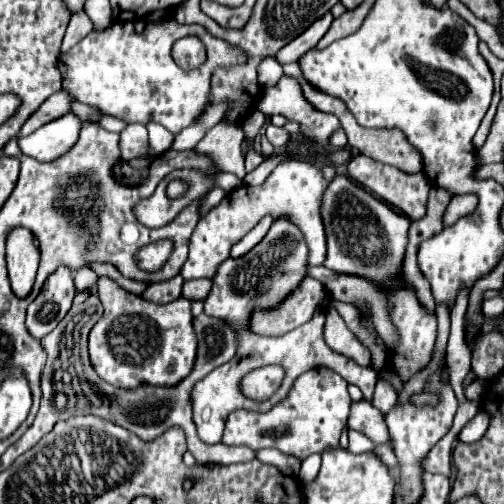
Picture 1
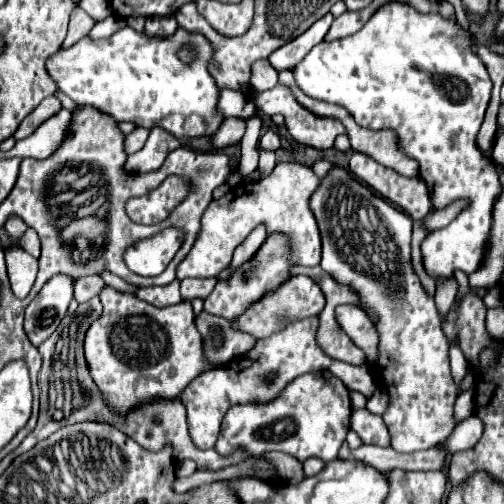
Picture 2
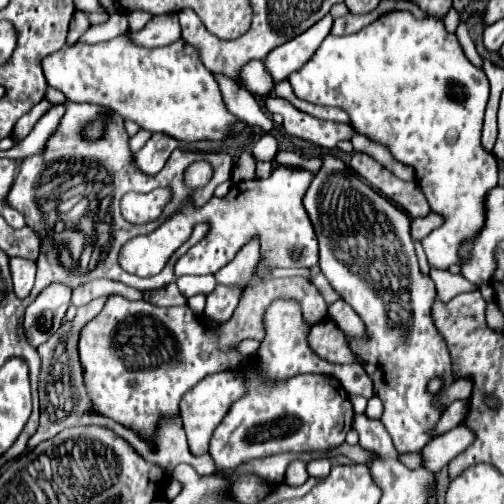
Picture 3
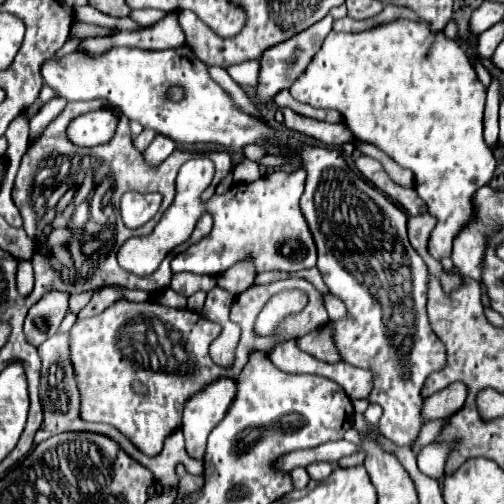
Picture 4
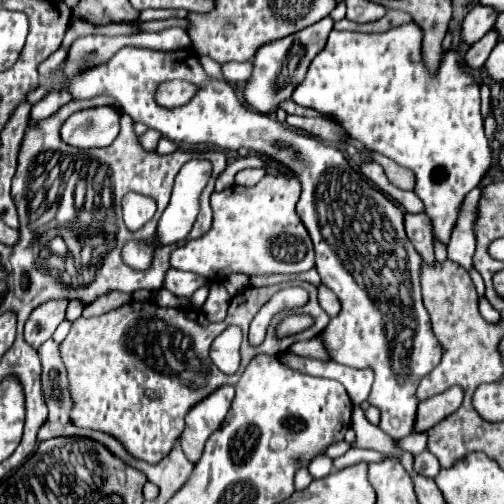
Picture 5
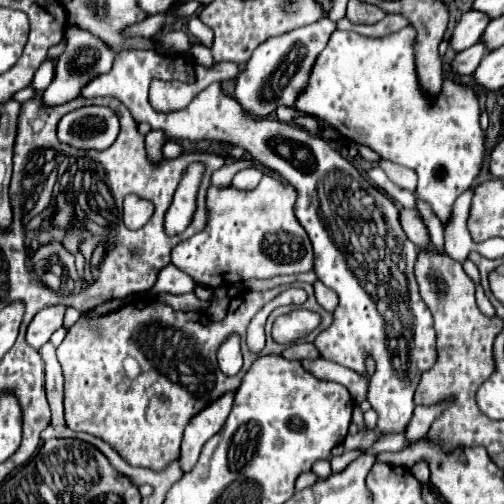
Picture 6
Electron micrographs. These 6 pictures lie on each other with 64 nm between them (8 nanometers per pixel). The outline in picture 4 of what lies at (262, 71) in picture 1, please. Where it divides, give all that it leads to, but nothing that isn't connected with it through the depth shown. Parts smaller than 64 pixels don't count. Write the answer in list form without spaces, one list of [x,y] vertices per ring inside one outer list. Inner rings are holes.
[[[256,60],[242,62],[242,64],[236,64],[236,66],[228,68],[228,74],[232,76],[232,80],[236,84],[250,86],[250,88],[256,88],[256,84],[258,84],[258,72],[260,72],[260,62],[256,62]]]

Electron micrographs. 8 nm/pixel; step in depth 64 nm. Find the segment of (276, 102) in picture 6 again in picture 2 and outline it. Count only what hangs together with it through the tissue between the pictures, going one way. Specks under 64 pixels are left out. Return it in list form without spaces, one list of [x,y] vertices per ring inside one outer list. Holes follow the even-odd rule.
[[[332,14],[320,18],[316,24],[312,24],[312,28],[308,28],[302,36],[294,38],[292,42],[284,44],[282,48],[278,48],[276,52],[272,52],[272,56],[268,58],[268,62],[280,72],[280,70],[292,70],[316,44],[320,44],[328,32],[332,24]]]

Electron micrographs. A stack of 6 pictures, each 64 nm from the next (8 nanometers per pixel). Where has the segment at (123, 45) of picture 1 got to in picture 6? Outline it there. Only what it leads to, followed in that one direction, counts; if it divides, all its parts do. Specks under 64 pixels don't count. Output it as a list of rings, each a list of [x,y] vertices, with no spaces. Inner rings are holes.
[[[122,50],[120,54],[116,54],[116,58],[114,58],[114,64],[112,64],[112,68],[110,68],[110,72],[106,72],[106,74],[100,74],[100,76],[96,76],[96,78],[92,78],[88,84],[84,84],[84,88],[80,90],[80,94],[84,96],[84,98],[94,98],[94,96],[112,96],[112,98],[116,98],[116,100],[120,100],[128,110],[130,110],[130,114],[132,114],[132,118],[136,120],[136,122],[146,122],[146,124],[150,124],[154,130],[162,130],[164,134],[166,134],[166,138],[170,138],[170,140],[210,140],[210,142],[218,142],[218,144],[222,144],[222,146],[228,146],[228,148],[232,148],[232,146],[240,146],[240,148],[244,148],[246,152],[250,152],[252,154],[252,158],[256,160],[256,162],[260,162],[264,168],[268,168],[268,170],[274,170],[274,172],[278,172],[280,176],[282,176],[282,180],[286,180],[286,182],[290,182],[296,190],[298,190],[298,200],[296,200],[296,206],[294,206],[294,212],[296,212],[296,218],[298,218],[298,222],[304,226],[304,230],[308,232],[308,236],[310,236],[310,240],[312,240],[312,246],[314,246],[314,272],[316,272],[316,276],[318,276],[318,280],[322,280],[330,290],[334,290],[336,294],[338,294],[338,298],[340,298],[340,304],[338,304],[338,308],[336,308],[336,312],[334,312],[334,322],[330,324],[330,328],[326,328],[324,332],[320,332],[318,334],[318,338],[314,340],[314,344],[316,344],[316,348],[320,350],[320,354],[322,354],[322,358],[326,358],[326,360],[332,360],[332,362],[336,362],[336,364],[342,364],[342,366],[346,366],[346,368],[352,368],[352,370],[356,370],[356,372],[360,372],[360,374],[364,374],[366,372],[366,360],[368,358],[374,358],[374,362],[376,362],[376,372],[368,378],[368,402],[370,402],[370,406],[378,412],[378,430],[380,432],[384,432],[384,434],[404,434],[406,432],[406,428],[408,428],[408,424],[410,424],[410,420],[412,420],[412,412],[414,412],[414,390],[416,390],[416,386],[418,386],[418,380],[420,380],[420,376],[422,376],[422,372],[426,372],[428,368],[430,368],[430,364],[434,364],[436,362],[436,334],[434,334],[434,328],[432,328],[432,314],[428,312],[428,308],[426,308],[426,304],[422,302],[422,298],[420,298],[420,292],[418,292],[418,284],[416,284],[416,276],[414,276],[414,264],[416,264],[416,256],[418,256],[418,248],[404,236],[404,230],[400,228],[400,210],[396,208],[396,204],[386,196],[386,194],[382,194],[376,186],[372,186],[372,184],[368,184],[368,180],[328,142],[328,140],[324,140],[322,136],[316,136],[316,134],[312,134],[312,132],[306,132],[304,128],[300,128],[300,126],[296,126],[296,124],[286,124],[286,122],[278,122],[278,120],[272,120],[272,118],[252,118],[252,114],[248,114],[248,112],[244,112],[244,108],[240,108],[240,104],[232,98],[232,96],[228,96],[224,90],[222,90],[222,84],[220,82],[214,82],[214,84],[210,84],[206,90],[202,90],[186,108],[182,108],[182,110],[176,110],[176,112],[156,112],[154,108],[152,108],[152,104],[150,104],[150,100],[148,100],[148,88],[150,88],[150,82],[154,80],[154,78],[158,78],[158,80],[182,80],[182,82],[194,82],[194,62],[192,62],[192,58],[190,58],[190,54],[158,54],[158,52],[154,52],[154,50]]]

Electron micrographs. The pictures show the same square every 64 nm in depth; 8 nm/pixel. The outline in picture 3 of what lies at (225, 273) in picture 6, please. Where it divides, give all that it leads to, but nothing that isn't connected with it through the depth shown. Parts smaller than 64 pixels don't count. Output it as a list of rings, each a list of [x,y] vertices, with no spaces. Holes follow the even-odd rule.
[[[278,166],[266,180],[248,180],[238,182],[230,188],[224,198],[212,198],[206,206],[200,208],[204,212],[204,224],[210,226],[208,234],[192,246],[174,266],[176,278],[180,276],[202,276],[216,274],[224,268],[236,252],[254,236],[260,238],[260,256],[262,266],[270,268],[312,268],[318,264],[318,240],[308,220],[308,212],[302,204],[304,192],[308,192],[308,184],[312,182],[312,172],[304,168]]]

